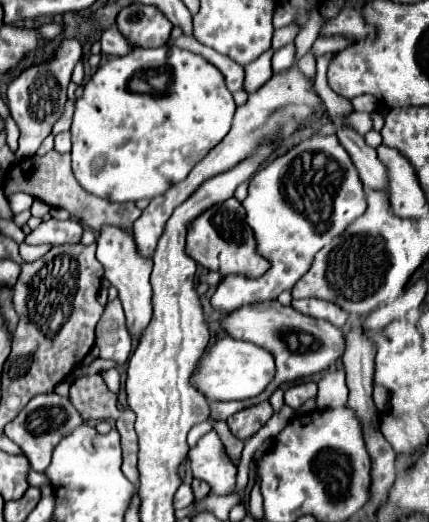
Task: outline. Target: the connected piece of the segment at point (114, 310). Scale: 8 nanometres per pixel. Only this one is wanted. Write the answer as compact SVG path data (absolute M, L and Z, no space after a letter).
M119 299L105 305L105 311L97 323L95 345L99 347L99 357L103 359L113 359L119 365L129 359L131 335L125 327L125 313Z

